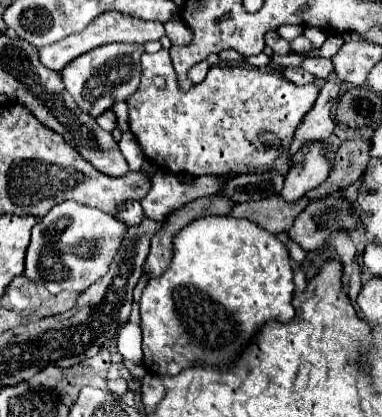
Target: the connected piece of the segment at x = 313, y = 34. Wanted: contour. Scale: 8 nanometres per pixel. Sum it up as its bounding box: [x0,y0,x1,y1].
[304,27,324,49]

